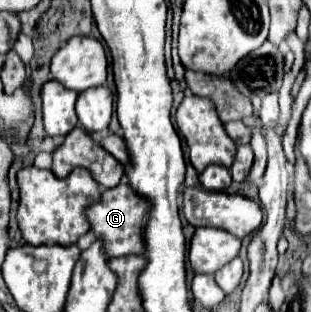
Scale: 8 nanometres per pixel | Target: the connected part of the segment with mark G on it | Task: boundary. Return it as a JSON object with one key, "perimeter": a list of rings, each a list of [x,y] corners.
{"perimeter":[[[119,184],[101,194],[101,200],[87,210],[87,218],[91,222],[91,230],[95,236],[103,238],[109,256],[125,256],[125,254],[145,254],[143,244],[143,228],[149,214],[149,200],[143,200],[129,184]]]}

